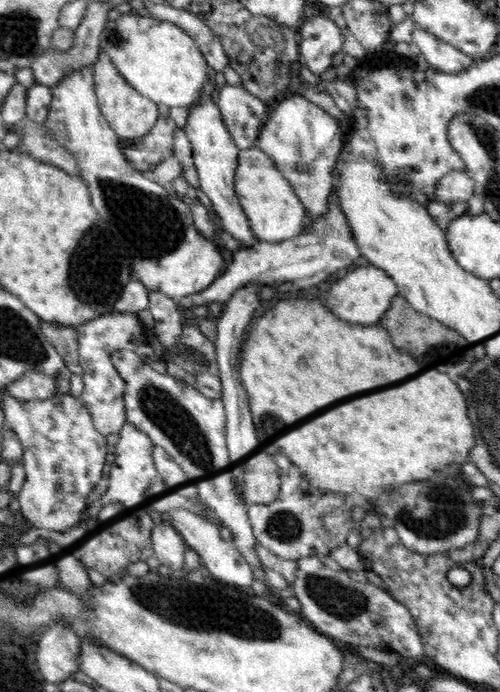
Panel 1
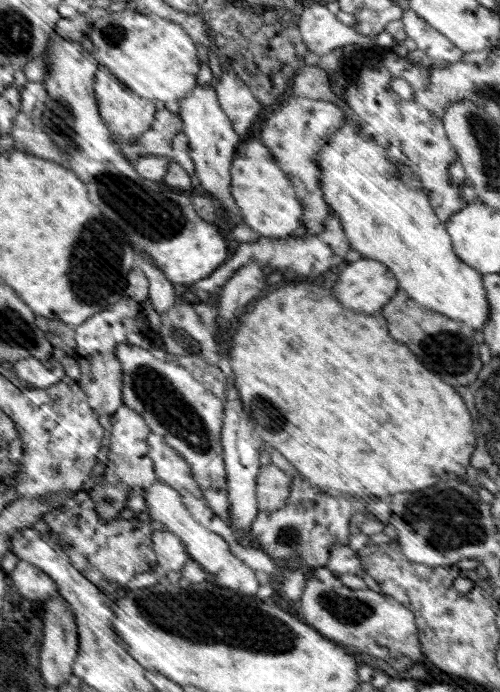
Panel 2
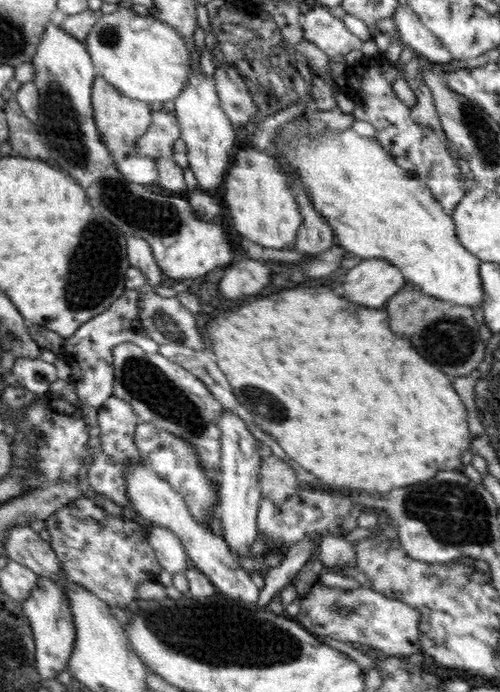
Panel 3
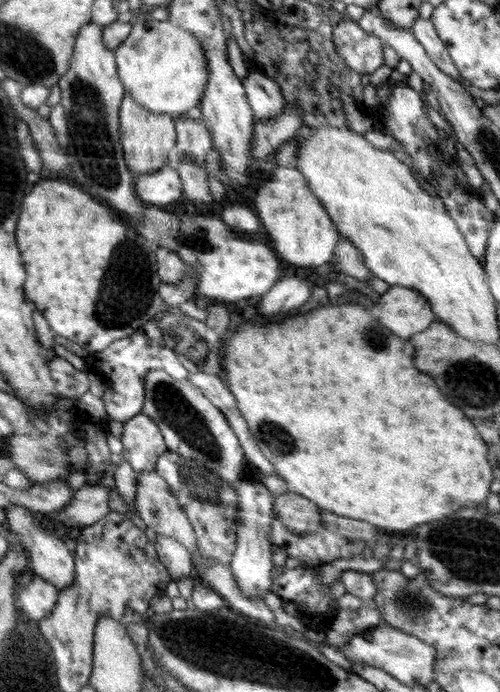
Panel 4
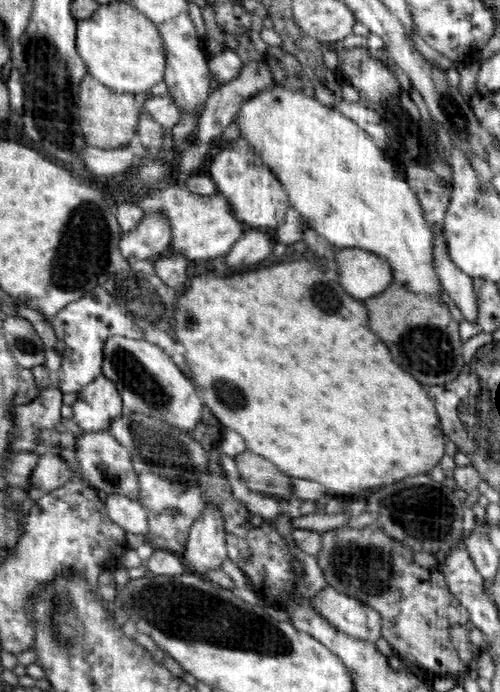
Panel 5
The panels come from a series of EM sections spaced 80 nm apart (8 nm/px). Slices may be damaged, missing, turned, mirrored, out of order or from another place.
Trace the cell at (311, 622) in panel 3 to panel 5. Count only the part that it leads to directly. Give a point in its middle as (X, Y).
(354, 619)

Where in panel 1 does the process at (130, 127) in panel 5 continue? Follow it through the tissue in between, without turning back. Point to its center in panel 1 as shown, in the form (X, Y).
(132, 116)

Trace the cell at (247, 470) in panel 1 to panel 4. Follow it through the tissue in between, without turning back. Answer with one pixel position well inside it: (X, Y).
(300, 515)

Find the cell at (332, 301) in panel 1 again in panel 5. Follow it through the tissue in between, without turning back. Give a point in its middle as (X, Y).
(365, 274)

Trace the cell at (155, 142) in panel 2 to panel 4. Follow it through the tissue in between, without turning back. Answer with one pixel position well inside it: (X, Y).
(193, 138)

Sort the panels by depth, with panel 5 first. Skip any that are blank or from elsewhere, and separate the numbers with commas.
5, 4, 3, 2, 1

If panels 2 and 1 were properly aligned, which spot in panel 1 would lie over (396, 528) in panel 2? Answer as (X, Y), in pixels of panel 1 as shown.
(392, 518)

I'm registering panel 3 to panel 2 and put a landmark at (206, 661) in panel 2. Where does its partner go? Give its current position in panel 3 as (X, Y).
(212, 678)

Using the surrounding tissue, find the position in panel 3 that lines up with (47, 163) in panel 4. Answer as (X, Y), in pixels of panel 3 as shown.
(14, 141)

